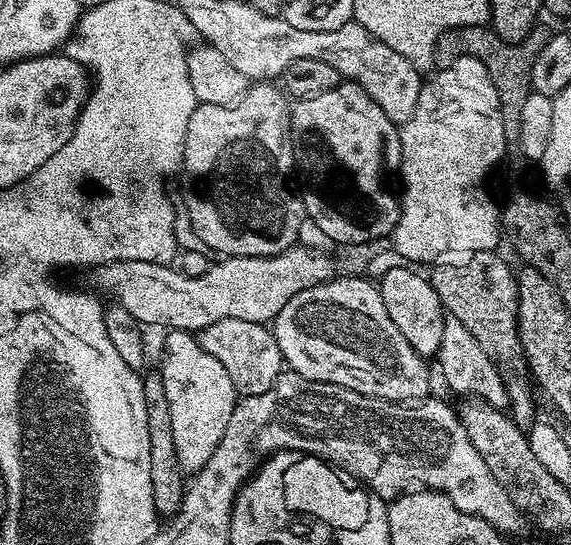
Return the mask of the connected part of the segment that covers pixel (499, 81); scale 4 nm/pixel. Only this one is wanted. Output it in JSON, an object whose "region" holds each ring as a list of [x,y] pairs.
{"region":[[[539,21],[534,28],[519,43],[506,43],[489,26],[483,27],[452,27],[440,38],[434,46],[434,63],[439,68],[450,67],[452,61],[456,61],[461,55],[476,57],[488,69],[488,77],[492,77],[492,85],[496,85],[496,93],[500,97],[502,116],[507,124],[517,124],[520,117],[520,109],[532,90],[530,86],[530,74],[532,73],[532,61],[536,61],[536,53],[544,49],[544,45],[550,39],[552,31]]]}

